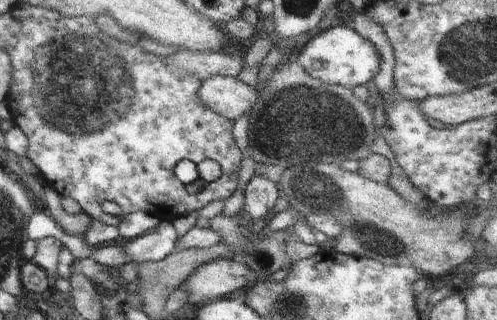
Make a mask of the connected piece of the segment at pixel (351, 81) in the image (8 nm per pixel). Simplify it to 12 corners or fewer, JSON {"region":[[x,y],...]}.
{"region":[[348,24],[303,39],[307,73],[347,90],[373,81],[379,51]]}

